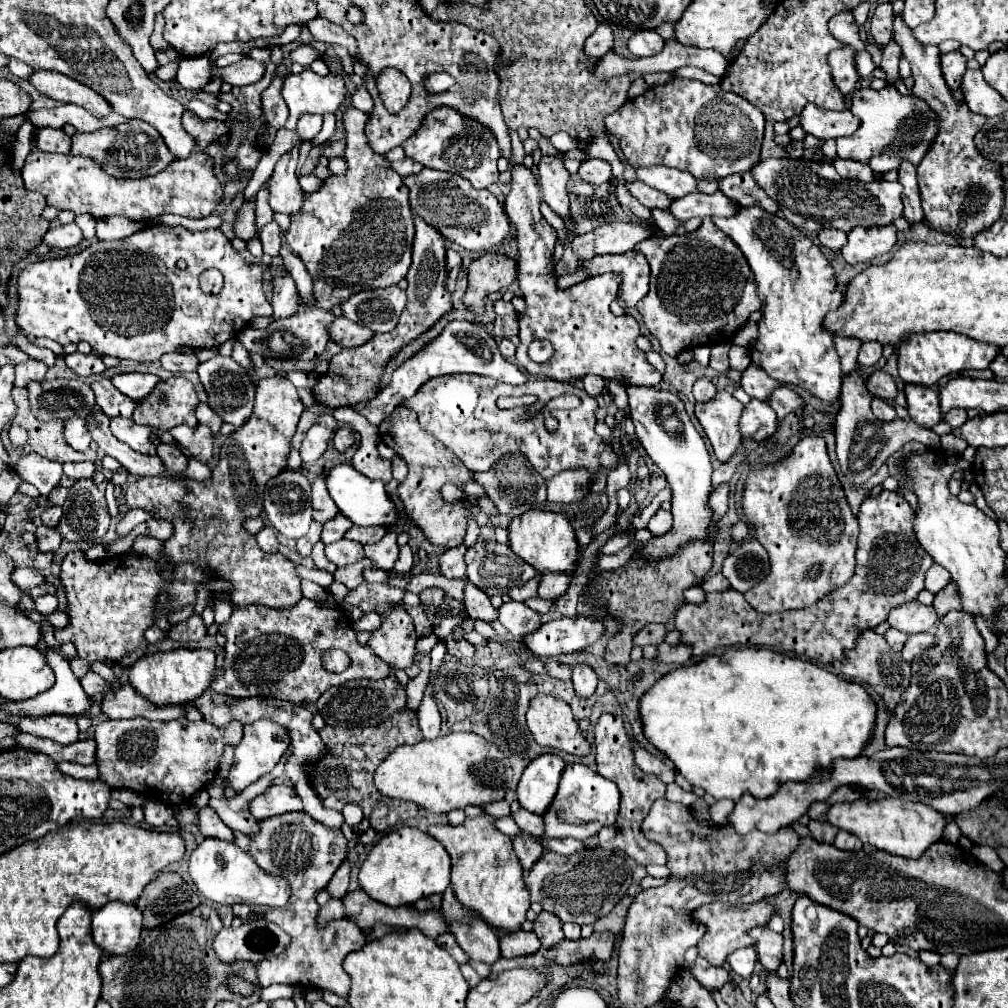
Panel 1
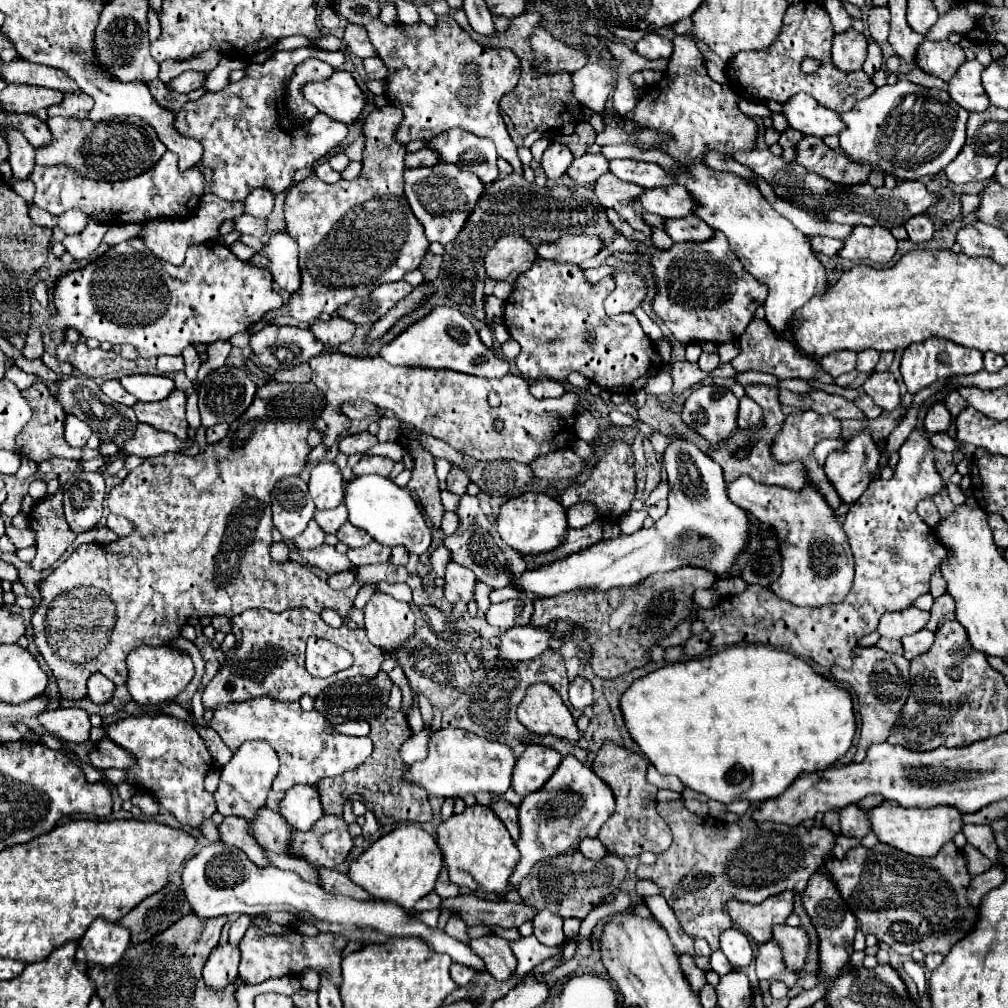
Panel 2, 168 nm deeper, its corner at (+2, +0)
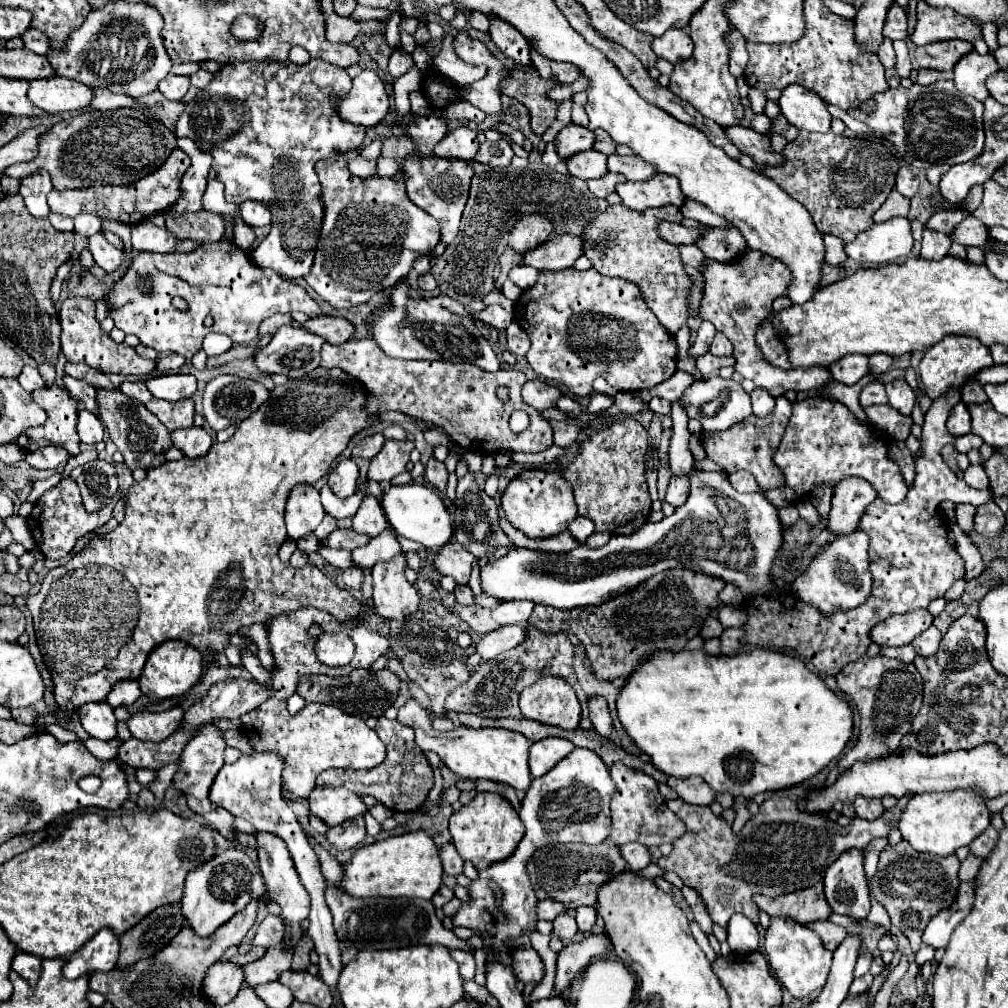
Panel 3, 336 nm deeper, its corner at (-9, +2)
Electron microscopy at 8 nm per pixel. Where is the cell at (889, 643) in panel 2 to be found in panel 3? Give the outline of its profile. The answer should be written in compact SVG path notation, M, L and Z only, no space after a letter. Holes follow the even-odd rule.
M909 645L909 647L883 647L881 649L881 655L883 657L889 657L889 659L899 659L903 663L911 663L915 659L915 649Z

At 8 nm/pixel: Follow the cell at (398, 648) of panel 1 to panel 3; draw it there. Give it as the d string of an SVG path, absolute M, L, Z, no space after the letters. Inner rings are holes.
M405 553L395 555L389 561L375 563L373 575L373 607L379 617L385 621L397 619L403 621L415 613L419 605L417 589L405 579L407 559Z

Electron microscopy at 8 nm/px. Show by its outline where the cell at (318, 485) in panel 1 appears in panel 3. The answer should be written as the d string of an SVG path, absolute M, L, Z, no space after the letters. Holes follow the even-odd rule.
M343 459L339 465L331 471L327 483L333 489L333 493L339 499L347 499L355 493L357 489L357 479L359 479L359 469L353 459Z

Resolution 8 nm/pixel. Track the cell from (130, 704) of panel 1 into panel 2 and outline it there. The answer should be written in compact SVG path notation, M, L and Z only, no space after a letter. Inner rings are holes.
M272 697L220 703L214 709L210 727L218 731L230 751L236 751L248 739L266 739L280 757L280 771L272 783L272 789L282 793L298 783L316 787L324 777L336 777L344 771L356 769L372 753L370 737L340 735L332 731L330 723L320 713L306 713L300 703L282 703Z

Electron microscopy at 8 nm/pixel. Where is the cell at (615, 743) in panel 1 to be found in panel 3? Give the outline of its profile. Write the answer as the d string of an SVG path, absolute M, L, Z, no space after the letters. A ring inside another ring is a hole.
M613 763L609 767L611 779L615 781L617 789L611 799L611 819L613 819L613 831L611 831L611 841L615 845L625 845L631 841L637 841L641 845L653 847L661 843L673 843L685 833L685 823L669 811L665 799L661 797L657 789L657 781L641 771L635 771L623 763Z

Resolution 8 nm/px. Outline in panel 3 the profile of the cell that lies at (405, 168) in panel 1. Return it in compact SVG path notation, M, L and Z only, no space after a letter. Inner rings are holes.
M461 127L443 137L433 149L433 155L439 157L457 157L457 159L473 159L479 151L477 131Z

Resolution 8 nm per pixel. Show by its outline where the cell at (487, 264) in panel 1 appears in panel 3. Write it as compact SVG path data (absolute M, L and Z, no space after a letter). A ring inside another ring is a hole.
M517 215L517 221L509 233L509 245L521 253L531 251L531 247L545 243L553 229L553 221L543 215Z

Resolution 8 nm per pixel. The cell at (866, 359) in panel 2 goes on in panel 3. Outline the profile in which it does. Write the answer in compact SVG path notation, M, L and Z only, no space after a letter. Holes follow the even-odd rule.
M883 353L871 355L871 357L869 357L869 371L871 371L871 373L877 373L877 375L881 375L881 373L885 373L885 371L889 369L891 361L893 361L893 357L889 357L889 355L883 355Z

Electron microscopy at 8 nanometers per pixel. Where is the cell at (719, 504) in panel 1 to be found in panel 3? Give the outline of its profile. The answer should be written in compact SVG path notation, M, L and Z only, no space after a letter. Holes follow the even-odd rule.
M777 397L777 405L771 415L762 419L752 414L743 422L729 427L727 431L705 433L703 435L705 453L709 459L719 463L727 473L735 473L737 469L745 469L745 471L753 473L759 487L763 487L765 491L783 487L785 479L783 479L783 473L779 471L779 467L775 467L773 455L775 455L775 447L779 447L779 441L789 423L789 417L791 417L791 403L785 397Z

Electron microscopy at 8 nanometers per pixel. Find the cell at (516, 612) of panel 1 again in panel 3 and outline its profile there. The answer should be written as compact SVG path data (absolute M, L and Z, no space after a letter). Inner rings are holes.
M527 601L499 603L493 609L493 619L497 625L521 625L521 627L525 627L533 607L535 607L535 603L527 603Z

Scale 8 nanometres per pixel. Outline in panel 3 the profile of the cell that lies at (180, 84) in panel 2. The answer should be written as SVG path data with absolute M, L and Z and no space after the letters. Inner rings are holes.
M169 73L157 87L161 91L161 95L165 99L171 99L171 101L181 101L181 97L187 93L189 89L189 77L179 77L179 75L173 75Z

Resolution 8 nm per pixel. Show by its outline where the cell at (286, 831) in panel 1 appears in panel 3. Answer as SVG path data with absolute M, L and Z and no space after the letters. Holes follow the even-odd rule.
M341 823L337 827L331 827L329 833L327 833L327 839L329 843L339 849L339 851L347 851L347 849L353 849L359 845L359 841L363 841L367 835L365 831L365 825L357 825L357 823Z

